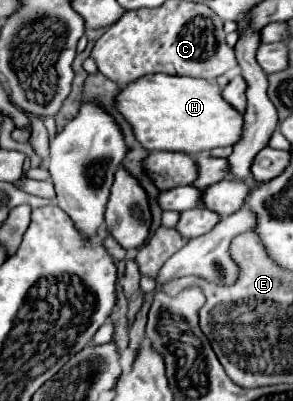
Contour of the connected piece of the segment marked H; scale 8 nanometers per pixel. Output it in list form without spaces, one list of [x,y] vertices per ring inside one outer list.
[[[146,75],[138,81],[132,81],[114,99],[116,111],[130,123],[136,141],[146,151],[180,151],[180,153],[196,154],[210,151],[216,147],[234,145],[242,133],[242,115],[234,111],[220,95],[218,85],[210,85],[204,79],[192,77],[176,77],[176,75]]]

